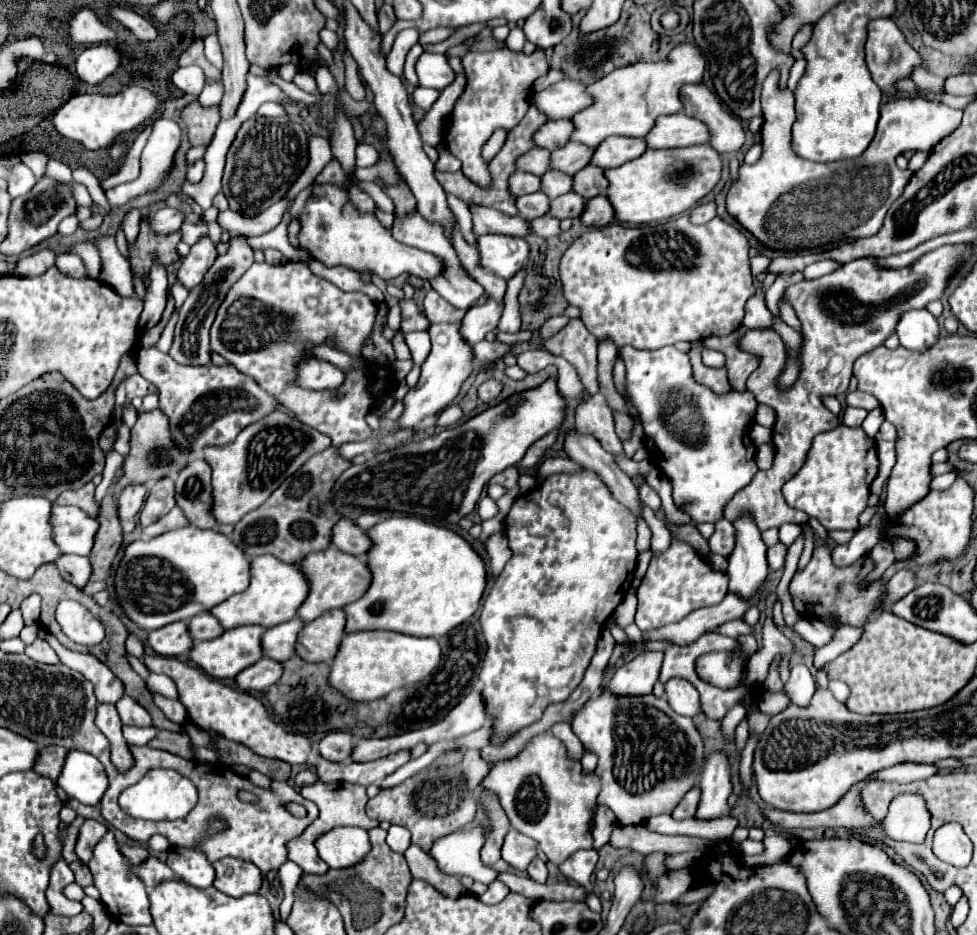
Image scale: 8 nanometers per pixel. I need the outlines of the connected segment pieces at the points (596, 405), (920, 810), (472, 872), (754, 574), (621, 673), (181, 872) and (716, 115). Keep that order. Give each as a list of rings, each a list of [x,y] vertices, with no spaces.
[[[597,393],[589,401],[581,403],[577,407],[575,421],[579,433],[591,433],[611,455],[623,453],[623,443],[615,433],[613,409],[607,405],[605,395]]]
[[[901,793],[889,805],[883,829],[895,841],[923,843],[931,829],[931,813],[919,793]]]
[[[485,819],[471,821],[459,831],[435,841],[429,849],[429,855],[435,859],[439,871],[451,877],[471,877],[487,885],[493,883],[499,873],[493,867],[483,865],[479,859],[487,829],[489,825]]]
[[[741,517],[733,525],[737,529],[737,545],[729,555],[729,593],[749,601],[767,577],[767,547],[761,539],[761,531],[749,517]]]
[[[647,651],[643,655],[637,655],[633,661],[621,665],[611,683],[609,693],[623,697],[623,695],[649,695],[653,691],[655,681],[659,679],[663,653],[659,651]]]
[[[171,847],[167,853],[169,853],[167,865],[187,885],[193,885],[199,889],[207,889],[213,885],[215,871],[213,871],[213,865],[207,861],[207,855],[201,849]]]
[[[683,85],[681,89],[681,101],[683,101],[683,113],[691,115],[699,121],[703,121],[709,131],[711,131],[711,147],[719,153],[737,153],[743,143],[745,143],[745,127],[741,123],[741,119],[735,113],[727,111],[727,105],[723,105],[723,101],[709,91],[705,85]]]

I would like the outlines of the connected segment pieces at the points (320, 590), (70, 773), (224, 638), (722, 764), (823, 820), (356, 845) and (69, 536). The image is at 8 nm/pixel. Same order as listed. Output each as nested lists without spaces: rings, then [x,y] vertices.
[[[331,545],[325,551],[319,551],[319,553],[309,553],[299,565],[311,583],[309,597],[297,611],[299,619],[305,623],[313,621],[315,617],[321,617],[323,613],[327,613],[331,609],[343,609],[345,605],[357,601],[359,597],[363,597],[367,593],[367,589],[371,585],[371,571],[369,571],[367,563],[355,555],[347,555],[339,549],[335,549],[335,545]]]
[[[69,751],[63,765],[59,787],[83,805],[99,805],[103,793],[107,791],[107,775],[99,759],[85,751]]]
[[[241,625],[239,629],[225,631],[217,639],[195,643],[195,647],[191,649],[191,661],[217,679],[227,679],[227,677],[233,679],[245,667],[257,663],[263,657],[263,649],[261,649],[261,635],[263,633],[265,633],[265,629],[261,625]]]
[[[713,751],[709,755],[709,761],[705,763],[703,775],[701,775],[701,803],[695,813],[697,819],[713,819],[729,815],[727,799],[733,791],[731,783],[731,763],[727,753]]]
[[[863,781],[849,789],[849,793],[831,809],[819,811],[819,813],[787,813],[781,809],[761,809],[761,815],[783,829],[793,827],[869,827],[871,817],[865,813],[865,809],[859,805],[859,793],[861,793]]]
[[[335,827],[317,837],[315,847],[329,867],[343,869],[363,861],[371,843],[367,831],[361,827]]]
[[[53,505],[51,523],[57,545],[63,553],[75,553],[89,557],[93,549],[93,539],[99,529],[99,521],[83,513],[79,507],[59,507]]]

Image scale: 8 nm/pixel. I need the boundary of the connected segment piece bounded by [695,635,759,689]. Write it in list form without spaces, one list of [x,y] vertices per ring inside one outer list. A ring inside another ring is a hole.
[[[739,635],[737,643],[739,643],[737,651],[721,651],[721,653],[715,651],[699,657],[695,661],[697,675],[719,689],[735,689],[735,685],[741,683],[745,663],[759,647],[755,637],[745,635]]]

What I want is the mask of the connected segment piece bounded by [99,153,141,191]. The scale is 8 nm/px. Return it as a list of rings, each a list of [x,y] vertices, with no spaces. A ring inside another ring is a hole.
[[[141,153],[133,155],[133,159],[125,159],[119,167],[119,171],[115,171],[113,175],[109,175],[107,179],[103,179],[99,185],[103,191],[115,187],[115,185],[121,185],[121,183],[127,183],[127,181],[133,181],[139,177],[139,157]]]

